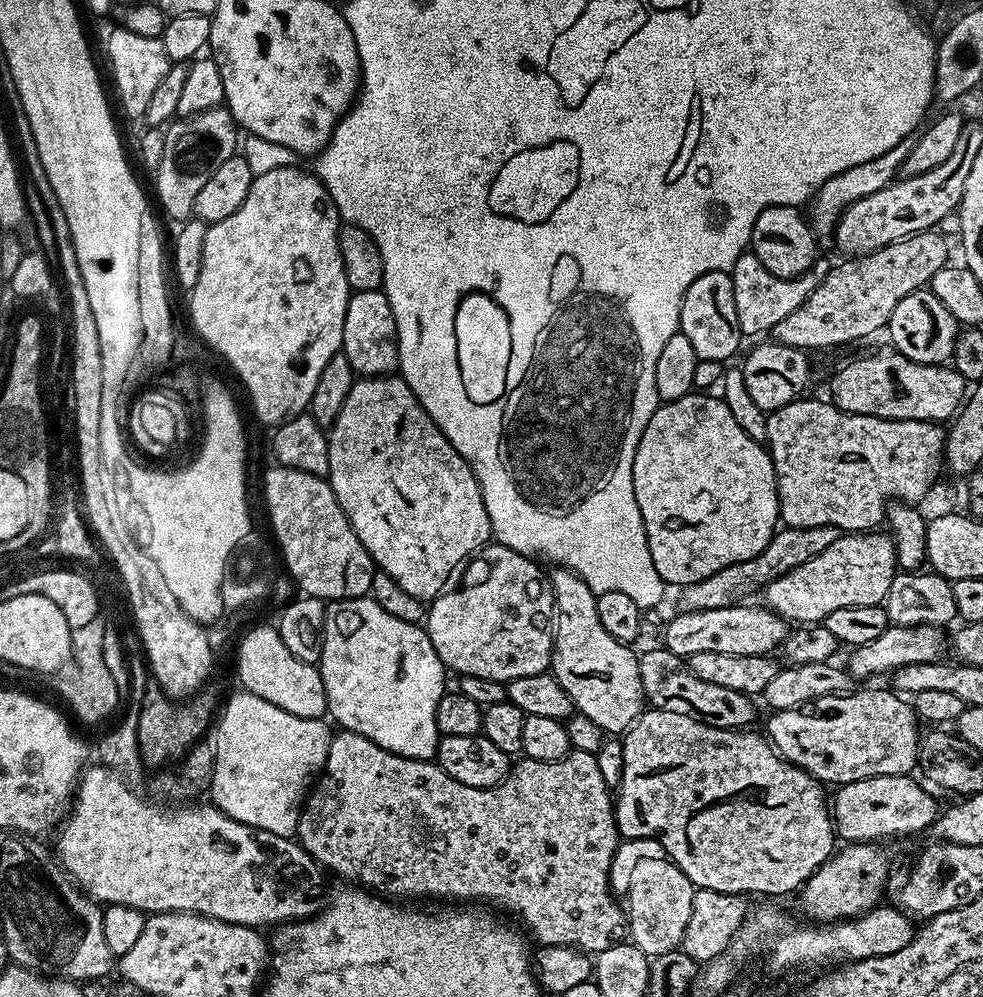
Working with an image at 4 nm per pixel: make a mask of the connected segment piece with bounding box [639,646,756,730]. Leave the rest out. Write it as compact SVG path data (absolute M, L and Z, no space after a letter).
M663 646L641 651L640 677L645 701L658 710L670 710L670 714L686 714L706 726L744 730L756 720L756 708L753 697L745 692L729 690L727 686L714 686L714 682L702 682L688 669L685 657L675 656Z

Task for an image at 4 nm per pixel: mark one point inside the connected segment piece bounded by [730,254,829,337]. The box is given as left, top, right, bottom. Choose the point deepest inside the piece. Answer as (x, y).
(762, 299)

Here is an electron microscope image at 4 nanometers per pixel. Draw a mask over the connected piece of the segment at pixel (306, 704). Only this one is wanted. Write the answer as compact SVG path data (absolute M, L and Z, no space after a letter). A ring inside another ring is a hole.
M260 624L252 628L240 640L240 649L236 652L236 672L240 675L243 691L253 692L258 698L286 710L286 714L298 714L298 718L321 719L327 713L326 690L320 677L317 665L302 662L302 658L294 658L290 650L286 650L286 642L282 642L279 627Z

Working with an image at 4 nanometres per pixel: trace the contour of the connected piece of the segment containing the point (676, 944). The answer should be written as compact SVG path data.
M659 855L648 856L640 860L628 872L628 904L626 903L626 928L632 936L631 943L638 946L648 957L661 956L667 952L677 951L684 943L686 922L690 922L690 906L692 905L693 884L682 874L677 864Z

